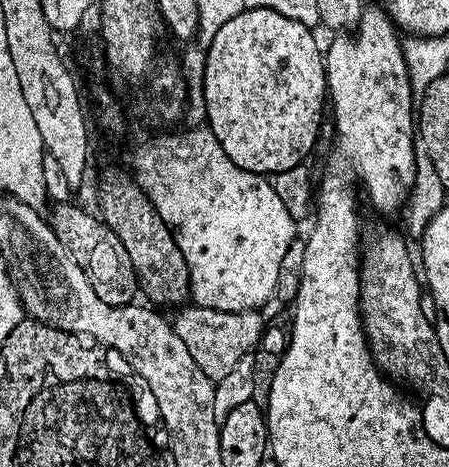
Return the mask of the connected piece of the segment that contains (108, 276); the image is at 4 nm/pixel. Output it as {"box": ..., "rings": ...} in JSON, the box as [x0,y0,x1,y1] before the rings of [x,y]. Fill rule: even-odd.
{"box":[48,201,138,307],"rings":[[[57,201],[52,204],[53,215],[48,216],[49,226],[57,235],[57,240],[75,257],[79,269],[91,281],[91,289],[95,289],[95,297],[99,301],[107,301],[112,307],[128,307],[138,298],[137,274],[131,265],[131,257],[127,257],[127,249],[123,249],[123,241],[115,237],[115,233],[96,214],[76,207],[73,201]]]}

